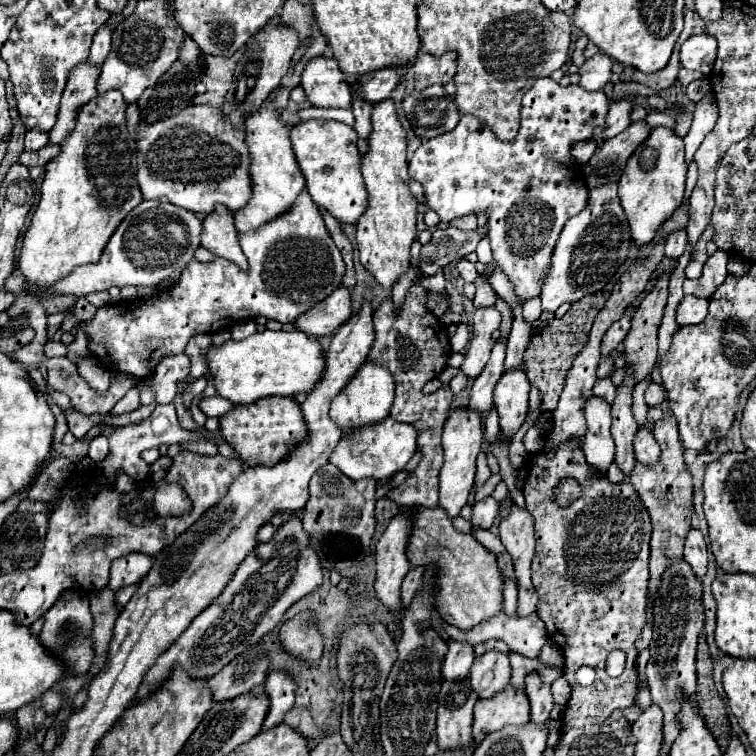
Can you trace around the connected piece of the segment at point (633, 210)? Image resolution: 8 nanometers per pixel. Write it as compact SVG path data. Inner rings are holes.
M666 126L652 128L650 136L638 146L638 150L634 150L632 158L628 158L618 182L618 196L626 210L632 240L636 244L648 244L654 238L658 226L682 204L686 170L684 140Z

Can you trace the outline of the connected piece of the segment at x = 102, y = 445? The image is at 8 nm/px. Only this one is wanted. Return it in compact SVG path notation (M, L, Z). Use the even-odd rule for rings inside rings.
M96 436L92 442L90 442L90 450L88 450L88 456L94 460L94 462L100 462L104 456L108 454L108 440L106 436Z

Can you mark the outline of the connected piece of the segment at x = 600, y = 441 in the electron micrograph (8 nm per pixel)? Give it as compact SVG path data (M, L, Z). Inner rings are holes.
M592 394L586 398L584 414L588 430L584 434L582 450L590 466L606 472L610 462L615 459L615 443L610 434L610 404Z

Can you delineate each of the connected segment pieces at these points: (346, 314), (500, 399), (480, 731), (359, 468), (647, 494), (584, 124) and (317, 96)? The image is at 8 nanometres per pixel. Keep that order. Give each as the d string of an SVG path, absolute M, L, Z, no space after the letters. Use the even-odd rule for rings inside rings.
M338 286L324 302L316 304L308 314L302 314L296 320L298 330L308 336L326 336L334 334L352 314L350 290L346 286Z
M506 370L494 388L494 406L500 414L500 428L506 434L516 434L528 412L530 382L524 370Z
M512 684L488 702L476 702L472 738L480 744L488 734L504 726L524 726L530 720L530 704L524 692L516 692Z
M386 418L384 422L378 422L372 426L362 426L360 430L356 430L356 434L352 434L352 438L342 436L340 444L330 454L330 462L334 466L338 466L352 480L362 480L362 478L384 480L406 468L406 464L410 462L410 458L414 456L414 452L418 448L416 438L418 438L418 434L416 434L414 426L400 424L392 418Z
M668 412L662 420L654 424L654 438L658 440L662 448L660 462L656 466L636 466L632 474L626 478L636 492L640 494L644 506L648 508L652 516L652 542L650 542L650 590L652 596L658 588L660 576L668 566L670 558L680 558L684 550L684 538L690 530L690 520L688 516L692 514L692 476L688 474L682 452L684 448L680 446L680 436L678 436L678 424L676 418Z
M538 78L522 98L520 132L514 142L500 142L492 130L474 116L462 116L458 126L432 140L424 140L408 164L408 174L424 186L426 206L432 208L442 222L452 222L468 214L484 212L488 216L488 238L492 244L494 262L514 286L520 304L540 294L544 278L548 276L552 250L558 242L560 230L568 218L582 212L588 204L588 188L582 168L570 158L570 146L580 140L590 140L592 130L604 124L608 112L608 98L604 90L588 92L580 86L560 86L552 78Z
M330 56L310 60L302 72L302 88L308 100L318 108L350 108L352 90L340 72L340 66Z

